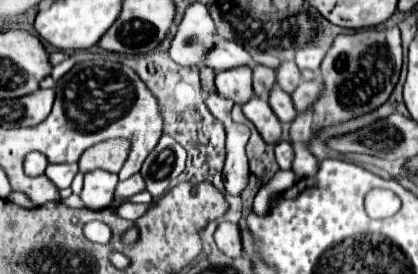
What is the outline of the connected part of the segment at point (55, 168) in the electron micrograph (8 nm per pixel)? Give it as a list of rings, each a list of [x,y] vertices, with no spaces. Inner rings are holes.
[[[49,164],[45,174],[57,188],[69,188],[73,176],[77,174],[77,164]]]

